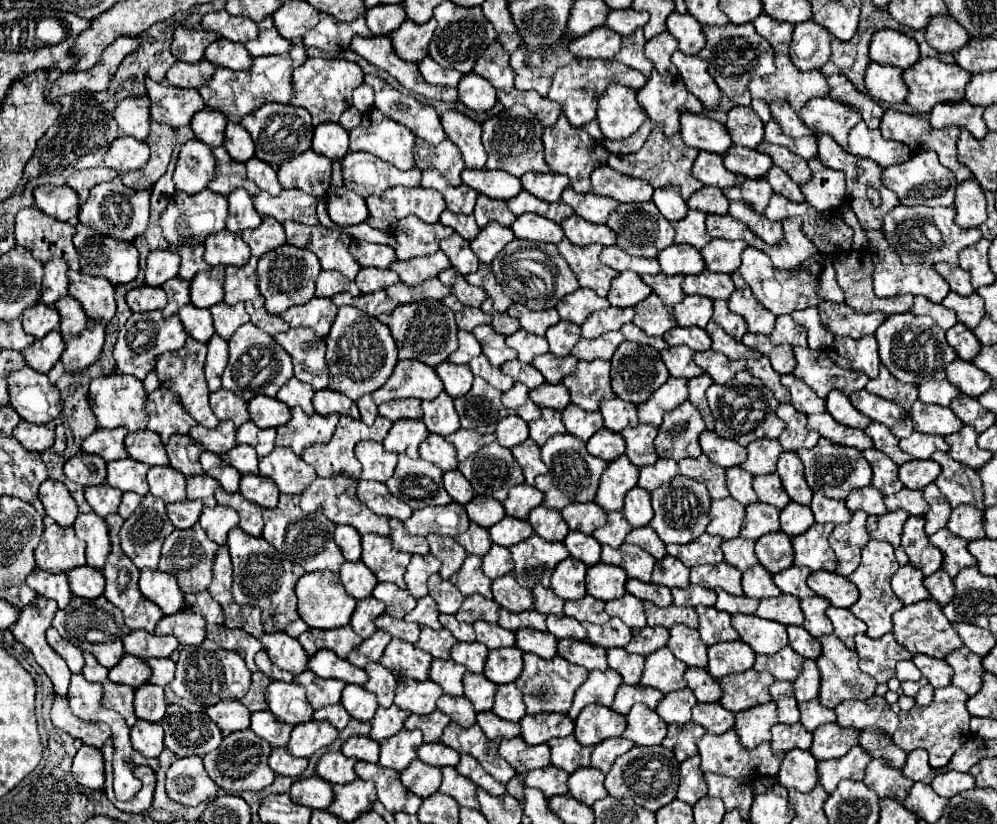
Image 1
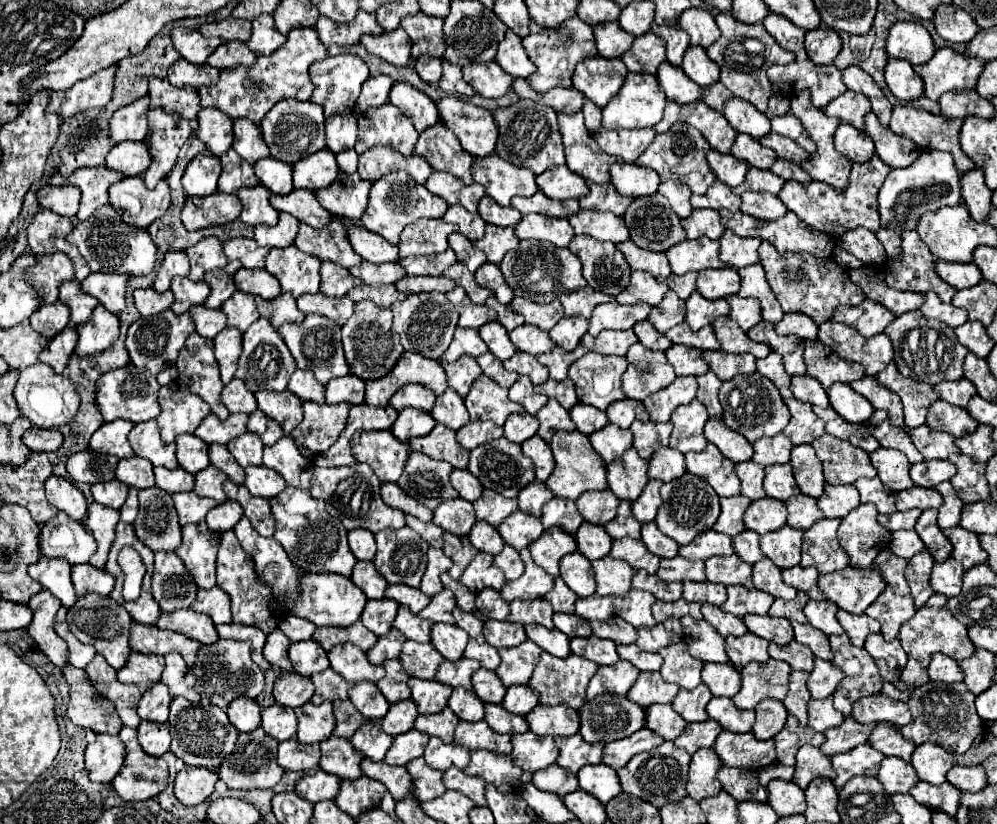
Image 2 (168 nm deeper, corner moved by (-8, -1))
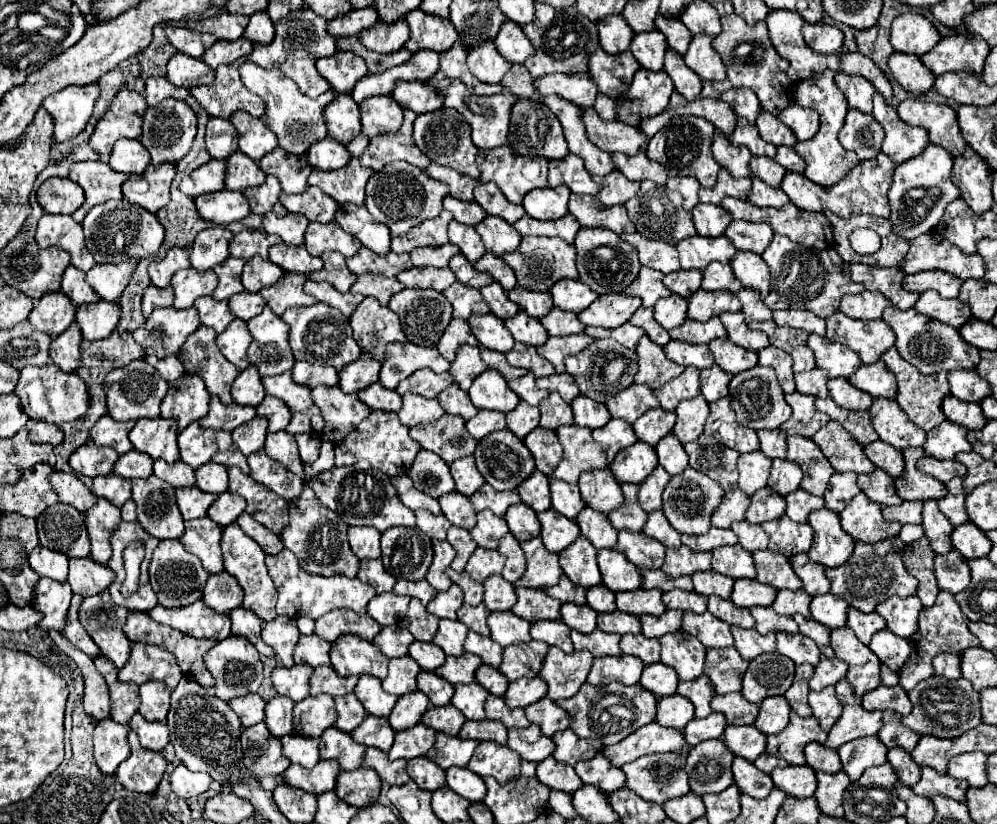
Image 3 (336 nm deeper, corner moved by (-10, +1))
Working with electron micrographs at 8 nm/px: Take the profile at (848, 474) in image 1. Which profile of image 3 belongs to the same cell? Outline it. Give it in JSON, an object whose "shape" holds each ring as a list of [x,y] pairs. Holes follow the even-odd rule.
{"shape":[[[828,422],[812,438],[822,454],[828,458],[836,472],[856,472],[870,474],[876,466],[864,454],[864,448],[852,440],[852,436],[838,424]]]}

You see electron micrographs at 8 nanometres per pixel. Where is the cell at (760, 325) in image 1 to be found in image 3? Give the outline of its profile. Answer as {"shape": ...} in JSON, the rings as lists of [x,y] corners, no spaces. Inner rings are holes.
{"shape":[[[738,252],[736,258],[730,262],[736,278],[742,282],[744,288],[752,288],[760,292],[760,298],[764,300],[770,290],[770,274],[766,262],[752,252]]]}

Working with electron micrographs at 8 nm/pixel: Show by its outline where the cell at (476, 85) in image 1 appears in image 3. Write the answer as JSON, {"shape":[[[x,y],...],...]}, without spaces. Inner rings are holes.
{"shape":[[[482,42],[470,50],[468,68],[478,80],[486,84],[500,84],[504,74],[510,70],[510,64],[498,54],[494,42]]]}

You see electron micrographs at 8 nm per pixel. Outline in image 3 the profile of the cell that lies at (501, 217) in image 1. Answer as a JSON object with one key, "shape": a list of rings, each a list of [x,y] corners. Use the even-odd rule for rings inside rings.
{"shape":[[[480,184],[474,190],[474,200],[486,210],[490,216],[500,216],[508,224],[514,224],[518,218],[524,216],[524,208],[518,204],[512,204],[504,198],[500,188],[496,184]]]}

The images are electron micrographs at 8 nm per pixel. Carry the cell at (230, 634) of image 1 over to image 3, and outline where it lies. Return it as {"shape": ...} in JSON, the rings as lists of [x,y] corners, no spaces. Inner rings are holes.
{"shape":[[[238,608],[238,610],[230,612],[230,620],[232,620],[232,636],[244,636],[246,640],[250,640],[256,646],[256,650],[262,656],[274,656],[272,648],[268,644],[264,644],[260,638],[262,622],[260,622],[260,618],[256,618],[256,614],[252,614],[244,608]]]}

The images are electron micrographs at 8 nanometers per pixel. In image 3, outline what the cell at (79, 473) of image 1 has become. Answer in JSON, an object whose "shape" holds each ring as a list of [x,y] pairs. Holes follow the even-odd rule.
{"shape":[[[84,444],[70,456],[70,466],[74,472],[82,476],[90,476],[90,478],[108,476],[112,472],[116,458],[118,458],[116,450],[98,448],[94,444]]]}

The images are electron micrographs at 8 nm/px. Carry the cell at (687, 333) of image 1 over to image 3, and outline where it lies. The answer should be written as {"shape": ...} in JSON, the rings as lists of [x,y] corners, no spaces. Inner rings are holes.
{"shape":[[[714,316],[708,322],[692,322],[686,320],[682,326],[668,332],[670,338],[684,340],[690,344],[708,344],[714,338],[726,338],[726,328],[722,326],[720,318]]]}

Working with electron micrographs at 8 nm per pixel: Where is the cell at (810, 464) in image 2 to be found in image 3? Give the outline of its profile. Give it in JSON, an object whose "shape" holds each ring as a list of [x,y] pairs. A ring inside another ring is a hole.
{"shape":[[[790,436],[788,460],[796,462],[804,472],[800,488],[814,496],[822,496],[830,482],[830,476],[834,474],[834,468],[830,466],[826,456],[820,452],[820,448],[814,444],[814,440],[804,436]]]}

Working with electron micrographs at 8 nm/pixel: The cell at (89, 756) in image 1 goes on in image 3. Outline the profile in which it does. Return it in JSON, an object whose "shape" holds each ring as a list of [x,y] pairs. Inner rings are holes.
{"shape":[[[102,720],[94,728],[94,760],[104,774],[114,774],[122,760],[130,756],[130,746],[126,740],[128,726],[114,720]]]}

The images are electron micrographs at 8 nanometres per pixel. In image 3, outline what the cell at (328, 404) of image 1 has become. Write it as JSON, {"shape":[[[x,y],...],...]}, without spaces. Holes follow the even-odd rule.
{"shape":[[[360,354],[356,362],[350,362],[338,372],[340,376],[338,386],[348,394],[350,392],[358,394],[360,390],[366,390],[372,382],[378,380],[378,372],[380,372],[380,362],[370,358],[370,354]]]}

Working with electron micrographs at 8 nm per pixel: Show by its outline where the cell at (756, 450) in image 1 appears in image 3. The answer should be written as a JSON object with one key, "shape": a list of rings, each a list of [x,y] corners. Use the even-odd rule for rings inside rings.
{"shape":[[[760,430],[760,452],[768,458],[786,458],[786,434],[784,430]]]}

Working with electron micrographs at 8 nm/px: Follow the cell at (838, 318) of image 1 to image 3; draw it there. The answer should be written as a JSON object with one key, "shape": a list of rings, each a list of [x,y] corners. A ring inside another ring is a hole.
{"shape":[[[864,292],[856,296],[844,296],[840,302],[840,312],[858,318],[858,320],[878,320],[882,318],[882,312],[892,306],[888,298],[884,298],[878,292]]]}

